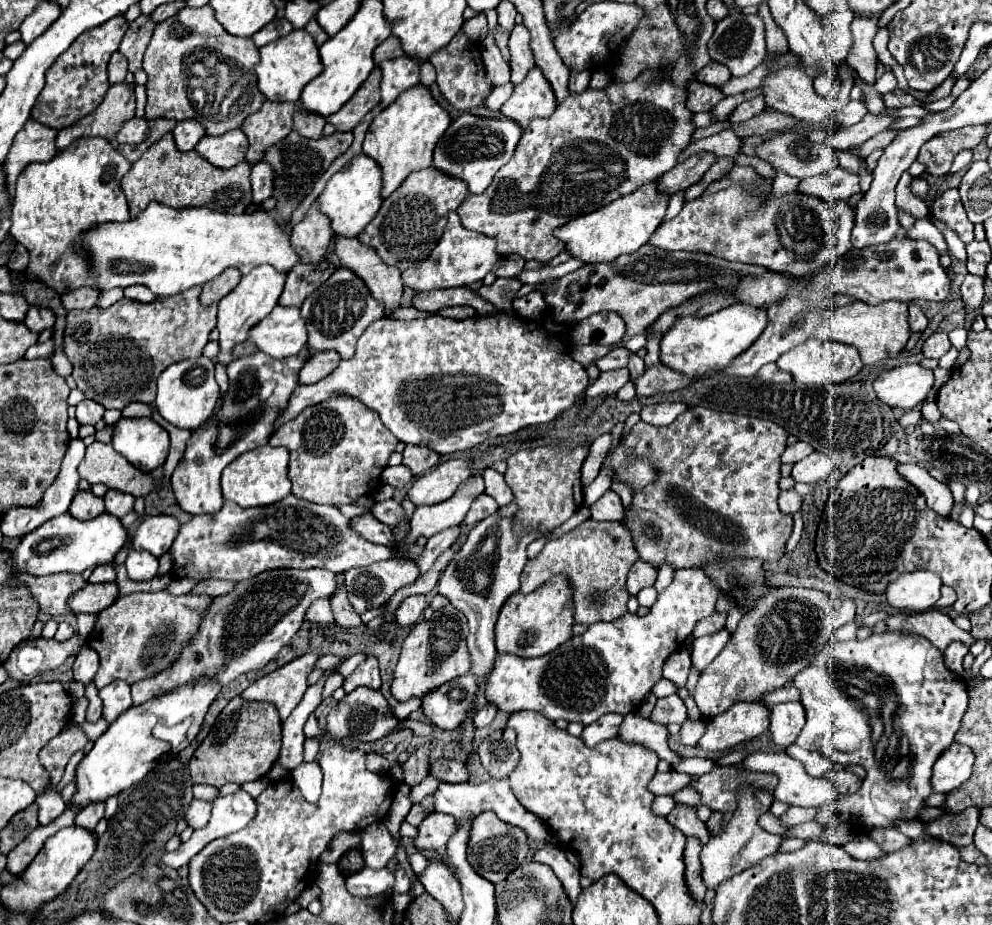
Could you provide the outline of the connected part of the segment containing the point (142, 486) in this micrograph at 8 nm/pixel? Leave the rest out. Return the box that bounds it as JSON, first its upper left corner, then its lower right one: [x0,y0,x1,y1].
[78,442,154,496]

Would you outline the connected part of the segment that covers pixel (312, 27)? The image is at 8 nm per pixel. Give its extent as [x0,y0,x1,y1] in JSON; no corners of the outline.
[306,20,328,46]

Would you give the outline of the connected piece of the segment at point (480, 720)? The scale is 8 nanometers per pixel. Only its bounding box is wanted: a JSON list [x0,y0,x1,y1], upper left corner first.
[474,704,498,729]

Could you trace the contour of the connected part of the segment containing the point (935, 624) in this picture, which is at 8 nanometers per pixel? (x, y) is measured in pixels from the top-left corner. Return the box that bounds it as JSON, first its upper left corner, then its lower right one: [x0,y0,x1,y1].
[886,610,974,650]

